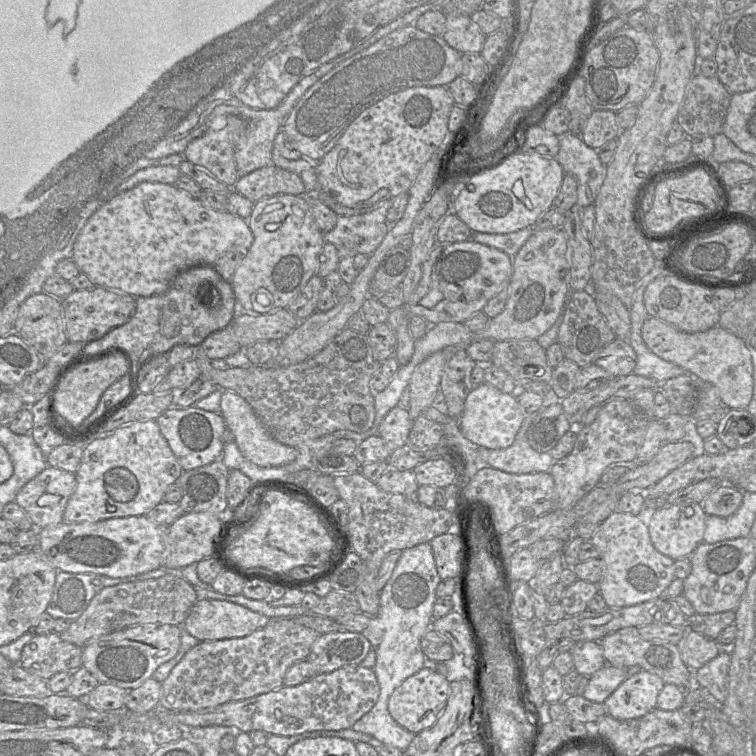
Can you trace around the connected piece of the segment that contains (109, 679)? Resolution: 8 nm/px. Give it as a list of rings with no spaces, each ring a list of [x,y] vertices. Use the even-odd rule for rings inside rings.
[[[141,624],[112,632],[82,648],[82,667],[100,684],[111,684],[126,690],[141,686],[152,677],[159,666],[174,658],[180,648],[179,626]]]

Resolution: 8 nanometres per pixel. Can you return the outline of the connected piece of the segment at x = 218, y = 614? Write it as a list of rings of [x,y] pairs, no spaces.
[[[199,599],[181,626],[203,642],[245,637],[265,627],[271,620],[238,604]]]

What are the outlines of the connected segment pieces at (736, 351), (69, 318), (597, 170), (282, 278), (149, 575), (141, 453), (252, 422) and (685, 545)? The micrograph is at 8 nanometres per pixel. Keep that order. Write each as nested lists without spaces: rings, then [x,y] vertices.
[[[655,317],[645,321],[641,334],[654,354],[683,368],[700,382],[714,385],[724,407],[746,410],[752,400],[754,380],[752,358],[744,339],[720,326],[704,332],[687,333]]]
[[[103,287],[74,290],[61,301],[64,311],[65,334],[69,342],[88,343],[102,338],[111,329],[127,322],[136,307],[136,298],[129,294],[115,294]]]
[[[567,132],[558,137],[560,148],[554,158],[566,174],[576,179],[577,204],[581,208],[593,205],[606,177],[606,165],[580,136]]]
[[[274,195],[254,203],[248,225],[253,243],[231,279],[235,299],[247,310],[268,313],[287,308],[318,266],[324,233],[318,228],[306,195]]]
[[[160,567],[146,573],[121,578],[58,571],[53,595],[46,608],[46,613],[55,620],[66,619],[73,621],[81,616],[93,597],[105,587],[157,579],[167,574],[179,575],[179,571]]]
[[[155,420],[136,421],[87,443],[75,473],[77,486],[69,498],[63,522],[97,522],[145,515],[163,501],[167,488],[183,472]]]
[[[222,391],[220,414],[225,421],[231,439],[237,444],[241,453],[254,464],[261,467],[275,467],[293,462],[297,458],[298,450],[275,440],[268,433],[249,403],[236,392]]]
[[[682,502],[656,508],[650,516],[644,518],[654,548],[675,561],[690,556],[703,542],[706,516],[701,503]]]

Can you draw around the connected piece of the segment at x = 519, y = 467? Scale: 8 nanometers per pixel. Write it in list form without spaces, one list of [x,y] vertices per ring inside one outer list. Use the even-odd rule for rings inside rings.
[[[514,440],[513,444],[504,449],[488,449],[478,447],[478,456],[489,467],[512,474],[528,474],[537,472],[549,472],[557,460],[553,460],[548,452],[534,450],[525,440]]]

